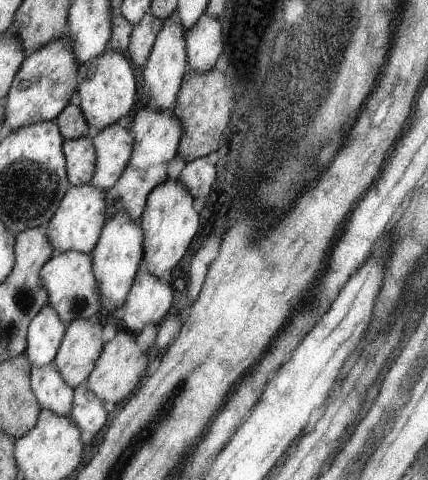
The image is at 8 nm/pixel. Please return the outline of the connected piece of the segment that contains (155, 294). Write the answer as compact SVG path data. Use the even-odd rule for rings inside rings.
M139 269L125 299L121 327L134 334L150 323L160 324L172 307L172 287L148 270Z

